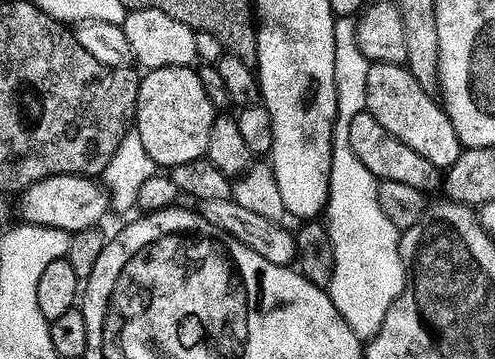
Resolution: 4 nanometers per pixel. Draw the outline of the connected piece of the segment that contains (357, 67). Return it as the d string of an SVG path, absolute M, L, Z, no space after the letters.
M340 19L337 20L335 25L335 39L336 39L336 85L338 86L338 119L333 122L333 146L334 156L332 157L331 167L331 185L330 185L330 200L326 206L324 212L325 222L328 224L328 230L330 233L330 240L334 246L334 252L336 253L336 273L332 277L330 286L328 288L328 294L332 302L336 305L336 309L344 317L344 321L348 321L350 328L357 333L359 339L363 341L369 341L378 334L379 329L384 325L384 317L388 317L388 309L392 309L392 305L399 297L406 292L406 270L402 264L402 244L400 242L400 232L396 225L392 225L392 221L388 219L384 210L380 205L380 193L378 187L380 181L373 173L368 169L368 165L364 165L364 161L360 161L360 157L356 157L356 149L352 149L352 121L356 121L356 117L363 114L367 110L366 102L368 101L368 73L371 69L370 60L364 57L364 53L360 49L358 44L358 24L353 19Z

